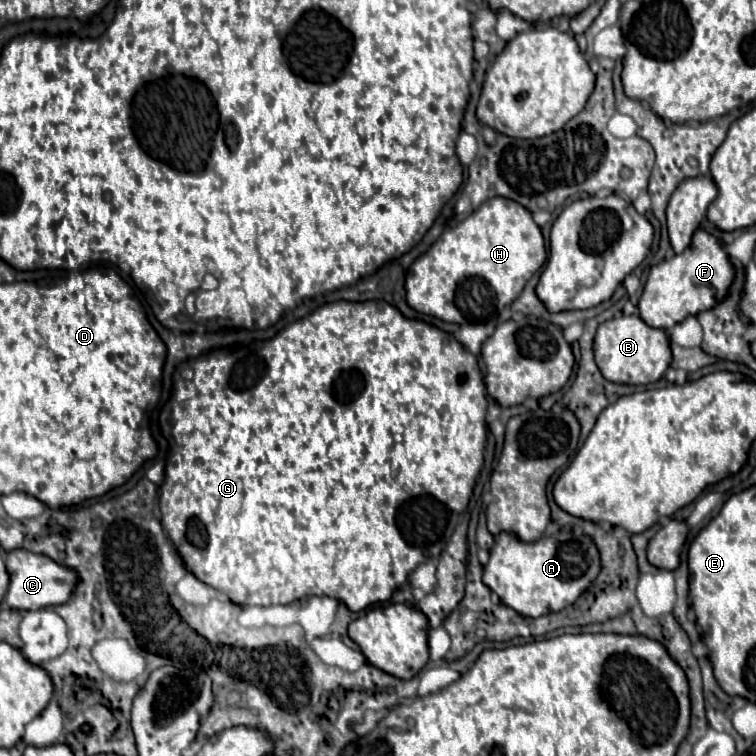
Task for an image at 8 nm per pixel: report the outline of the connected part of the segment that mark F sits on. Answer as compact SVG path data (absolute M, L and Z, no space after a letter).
M697 230L691 246L685 252L651 268L637 308L645 324L651 328L669 330L683 318L695 316L703 312L703 308L711 308L711 304L715 304L715 300L727 292L727 284L731 284L731 280L733 266L721 242L717 242L711 234Z

